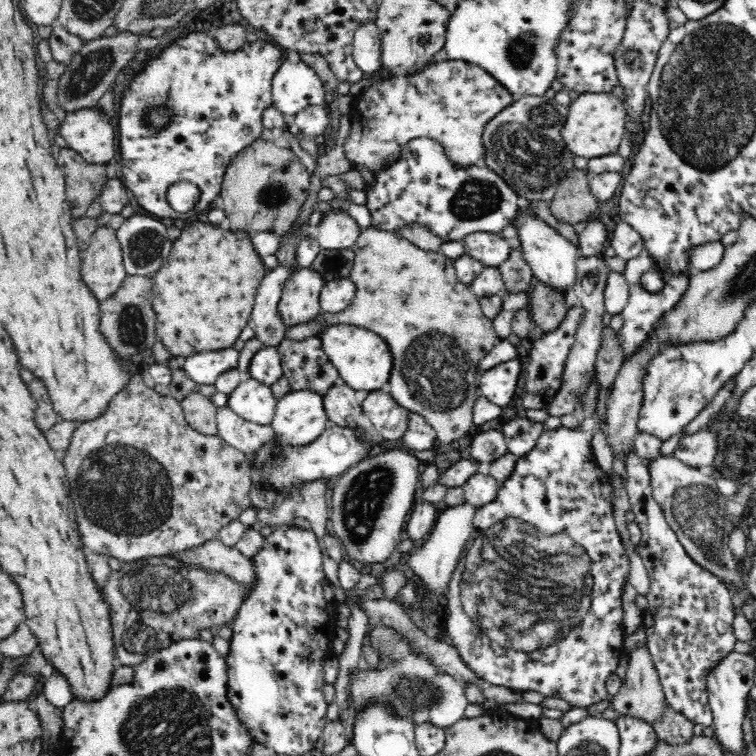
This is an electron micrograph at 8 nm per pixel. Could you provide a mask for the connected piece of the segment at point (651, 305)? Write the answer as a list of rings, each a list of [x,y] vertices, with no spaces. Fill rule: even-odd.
[[[643,251],[636,258],[627,260],[623,275],[628,281],[629,297],[626,306],[621,312],[621,317],[624,320],[623,327],[617,332],[617,335],[619,336],[620,346],[626,362],[626,357],[629,357],[636,349],[639,349],[639,346],[646,339],[651,337],[651,332],[659,325],[664,313],[672,310],[680,302],[681,296],[687,291],[690,275],[678,274],[678,276],[675,276],[671,272],[661,270],[653,262],[651,256],[647,254],[647,251]],[[652,269],[658,271],[662,275],[662,279],[664,279],[664,286],[662,286],[662,290],[658,294],[650,294],[650,291],[642,288],[641,285],[641,276]]]

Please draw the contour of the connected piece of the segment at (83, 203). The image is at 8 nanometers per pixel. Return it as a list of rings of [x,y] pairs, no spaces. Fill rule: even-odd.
[[[68,146],[58,152],[57,163],[64,173],[67,201],[73,217],[85,217],[88,206],[99,198],[108,180],[107,164],[90,164]]]

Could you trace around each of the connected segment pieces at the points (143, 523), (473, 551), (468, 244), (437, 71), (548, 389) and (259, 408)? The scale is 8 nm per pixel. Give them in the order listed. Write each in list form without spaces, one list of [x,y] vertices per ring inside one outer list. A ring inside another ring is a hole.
[[[132,374],[126,388],[110,400],[106,410],[88,422],[77,424],[63,465],[67,486],[72,490],[83,551],[107,554],[123,563],[172,556],[218,539],[223,526],[253,506],[250,488],[255,478],[247,455],[218,435],[207,436],[191,428],[180,402],[151,390],[138,374]]]
[[[596,373],[589,384],[587,392],[583,395],[583,400],[576,412],[580,421],[580,428],[570,430],[570,428],[560,427],[556,430],[545,430],[537,441],[536,447],[524,456],[518,457],[514,472],[510,478],[500,482],[499,494],[494,502],[486,504],[477,510],[474,516],[473,525],[476,534],[468,545],[464,554],[462,564],[457,566],[452,572],[452,578],[448,584],[445,594],[449,615],[446,620],[445,633],[452,638],[453,648],[458,651],[464,663],[468,665],[482,679],[508,687],[514,691],[522,693],[527,690],[536,690],[544,696],[553,696],[566,700],[572,707],[587,708],[610,698],[606,690],[606,680],[610,674],[616,672],[616,666],[620,662],[620,656],[624,654],[624,610],[622,609],[622,590],[626,586],[628,574],[630,574],[630,556],[624,549],[624,541],[618,533],[615,523],[614,493],[611,485],[611,477],[602,471],[594,458],[592,451],[592,439],[598,426],[596,415],[596,400],[600,394],[600,384],[596,379]]]
[[[472,232],[464,236],[462,243],[465,254],[479,260],[485,266],[498,267],[511,252],[508,242],[500,234]]]
[[[465,60],[434,62],[408,75],[395,75],[375,82],[365,91],[352,96],[348,116],[351,130],[343,146],[348,161],[367,176],[388,168],[400,158],[401,148],[416,137],[432,137],[442,143],[448,159],[461,168],[468,166],[482,167],[485,163],[485,150],[482,133],[486,123],[492,120],[503,108],[512,104],[514,96],[486,70]]]
[[[584,305],[570,307],[566,316],[555,331],[544,332],[538,340],[532,342],[530,350],[530,364],[526,366],[528,376],[526,379],[526,394],[522,395],[523,405],[526,410],[547,410],[562,386],[564,364],[567,356],[575,343],[575,334],[584,316]]]
[[[246,376],[228,397],[227,407],[244,420],[262,426],[273,422],[277,399],[272,393],[271,386]]]

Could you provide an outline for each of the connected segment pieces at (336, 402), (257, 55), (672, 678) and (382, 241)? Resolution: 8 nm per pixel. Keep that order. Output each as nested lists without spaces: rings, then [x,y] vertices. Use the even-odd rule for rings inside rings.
[[[346,384],[331,387],[323,396],[323,404],[328,420],[338,426],[355,428],[363,414],[356,391]]]
[[[196,32],[172,42],[170,46],[166,46],[166,50],[162,50],[162,54],[152,60],[146,68],[139,70],[134,78],[130,81],[128,89],[124,92],[119,105],[119,120],[118,120],[118,134],[120,134],[120,152],[122,157],[122,180],[124,180],[125,186],[128,188],[131,194],[136,197],[138,204],[148,212],[148,216],[158,217],[162,219],[175,219],[180,224],[190,221],[190,214],[194,216],[196,212],[204,212],[213,207],[214,204],[219,203],[221,184],[223,182],[223,176],[227,167],[231,164],[237,153],[246,148],[249,144],[252,144],[255,140],[260,138],[264,125],[262,124],[262,111],[273,104],[271,97],[271,82],[274,73],[280,68],[280,65],[285,61],[282,57],[282,53],[275,44],[270,44],[262,39],[258,39],[255,42],[246,41],[238,50],[234,52],[226,52],[222,50],[218,43],[209,36],[209,34]],[[180,180],[187,180],[192,182],[200,189],[200,198],[196,203],[194,210],[187,213],[179,213],[170,206],[168,203],[168,197],[166,192],[172,184],[180,182]]]
[[[633,449],[623,462],[627,474],[626,492],[641,530],[641,541],[636,549],[650,575],[650,588],[646,594],[649,606],[643,613],[642,622],[647,628],[649,653],[669,705],[694,724],[710,726],[713,714],[707,676],[721,658],[734,651],[737,642],[732,596],[720,577],[692,560],[667,523],[664,512],[653,498],[648,463]]]
[[[373,226],[360,230],[360,236],[351,249],[355,252],[355,259],[349,274],[349,279],[352,280],[356,289],[356,294],[352,302],[343,311],[334,314],[320,312],[315,319],[312,319],[308,323],[286,327],[285,338],[289,338],[290,340],[306,340],[310,336],[318,337],[326,326],[329,327],[336,324],[352,324],[375,332],[385,340],[392,355],[394,368],[392,368],[392,376],[390,376],[389,383],[390,394],[396,400],[396,403],[400,404],[400,407],[406,408],[409,412],[424,416],[428,424],[437,433],[437,439],[440,441],[440,444],[457,442],[460,438],[473,432],[473,428],[475,427],[473,423],[473,409],[478,400],[476,398],[476,384],[478,384],[479,380],[480,360],[485,359],[485,356],[492,348],[501,341],[498,333],[494,330],[492,321],[484,314],[478,297],[472,292],[469,285],[458,280],[458,275],[454,268],[454,260],[446,257],[439,250],[428,251],[428,249],[422,249],[392,231],[376,230]]]

